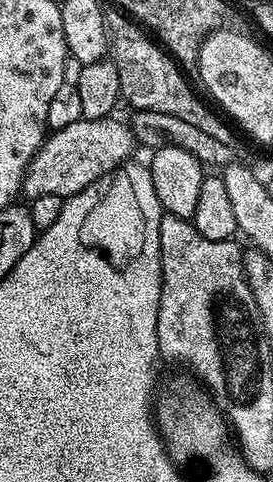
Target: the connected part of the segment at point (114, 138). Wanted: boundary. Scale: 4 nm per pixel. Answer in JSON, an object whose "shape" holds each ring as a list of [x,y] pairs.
{"shape":[[[113,116],[99,119],[76,119],[61,127],[60,130],[52,129],[43,139],[41,148],[35,153],[23,174],[21,194],[24,199],[30,200],[37,196],[61,196],[66,200],[73,195],[84,193],[102,181],[104,175],[111,173],[119,165],[124,165],[134,155],[132,152],[134,148],[137,148],[137,141],[124,121],[121,123]]]}

